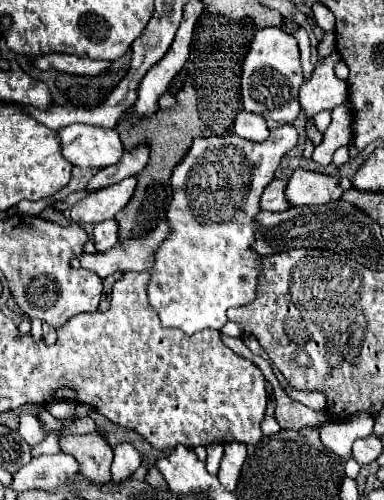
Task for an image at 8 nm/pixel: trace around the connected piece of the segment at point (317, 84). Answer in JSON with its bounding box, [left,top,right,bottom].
[298,52,348,146]

